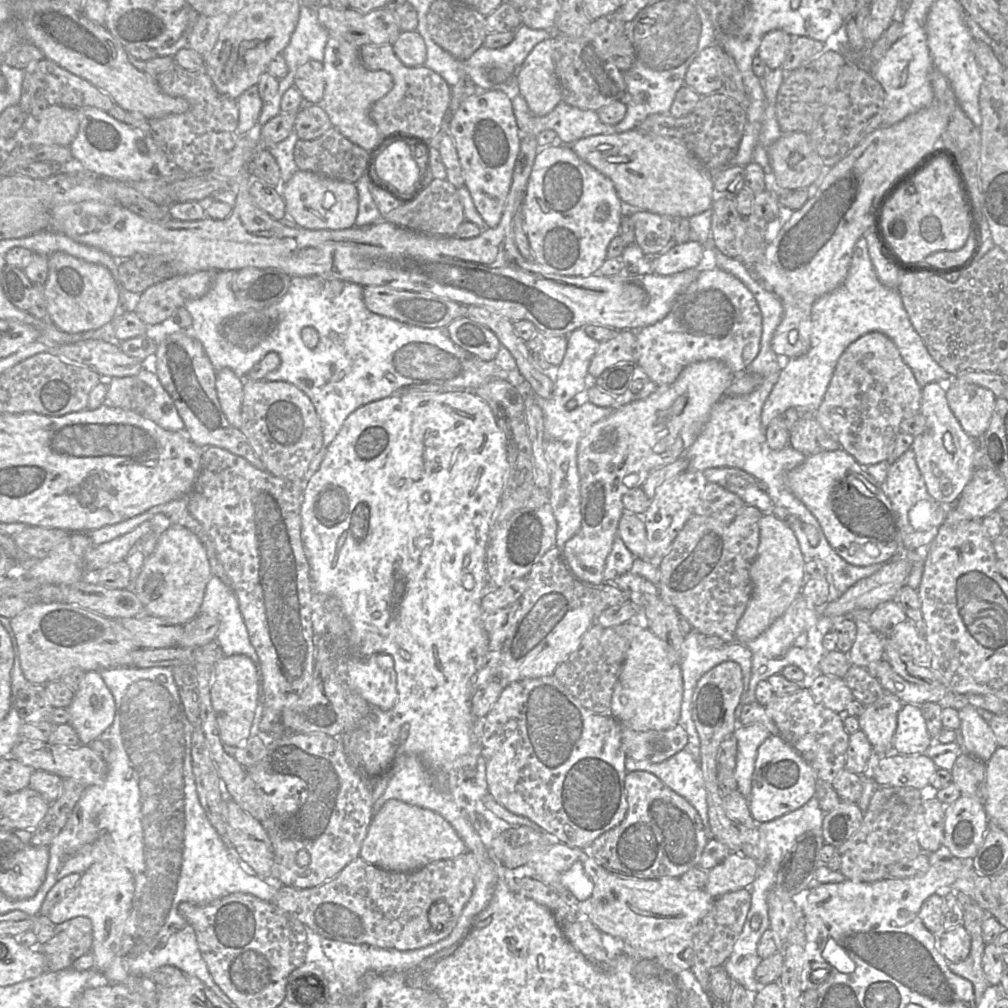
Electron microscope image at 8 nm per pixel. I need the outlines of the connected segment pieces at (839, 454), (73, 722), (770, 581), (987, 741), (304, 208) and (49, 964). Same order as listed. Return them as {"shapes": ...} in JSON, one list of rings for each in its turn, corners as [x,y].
{"shapes":[[[[839,448],[838,450],[825,451],[807,456],[801,465],[792,469],[788,473],[788,487],[790,491],[799,500],[801,500],[803,504],[810,510],[810,512],[816,517],[830,546],[847,563],[858,567],[865,567],[873,564],[885,564],[889,562],[895,555],[903,552],[903,541],[899,528],[899,516],[898,513],[893,509],[890,499],[887,497],[882,486],[875,480],[875,478],[865,472],[856,459],[844,449]]],[[[87,671],[68,706],[69,724],[82,745],[105,737],[116,714],[115,699],[99,671]]],[[[771,511],[763,513],[759,521],[759,546],[750,567],[750,576],[752,595],[735,631],[735,641],[742,644],[760,636],[781,617],[800,596],[806,581],[805,561],[796,536]]],[[[967,704],[959,710],[960,730],[967,754],[986,763],[999,746],[989,724]]],[[[297,170],[288,182],[281,185],[281,194],[285,201],[286,213],[298,227],[308,230],[340,230],[355,225],[359,206],[355,183]]],[[[75,917],[55,925],[50,940],[38,948],[46,957],[46,971],[72,968],[73,962],[91,951],[93,926],[89,918]]]]}

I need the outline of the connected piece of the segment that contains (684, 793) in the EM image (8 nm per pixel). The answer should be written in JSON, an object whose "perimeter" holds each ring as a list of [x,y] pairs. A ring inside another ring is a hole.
{"perimeter":[[[681,750],[661,763],[649,763],[627,758],[627,772],[645,771],[655,775],[666,786],[686,799],[698,812],[706,837],[712,839],[708,821],[707,793],[699,762],[688,750]]]}

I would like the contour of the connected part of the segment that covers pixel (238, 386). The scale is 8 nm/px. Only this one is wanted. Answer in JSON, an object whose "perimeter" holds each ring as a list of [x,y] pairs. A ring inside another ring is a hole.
{"perimeter":[[[229,368],[216,371],[216,391],[222,411],[228,422],[240,429],[243,402],[243,380]]]}

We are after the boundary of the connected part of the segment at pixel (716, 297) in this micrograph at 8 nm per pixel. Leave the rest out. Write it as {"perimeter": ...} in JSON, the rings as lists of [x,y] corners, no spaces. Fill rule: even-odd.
{"perimeter":[[[717,267],[703,270],[698,277],[673,301],[668,314],[660,321],[643,327],[636,331],[636,367],[648,379],[654,382],[658,388],[671,385],[679,376],[681,371],[691,363],[715,359],[726,364],[735,374],[746,371],[750,363],[755,359],[760,348],[762,334],[762,319],[758,305],[751,292],[734,276]]]}

